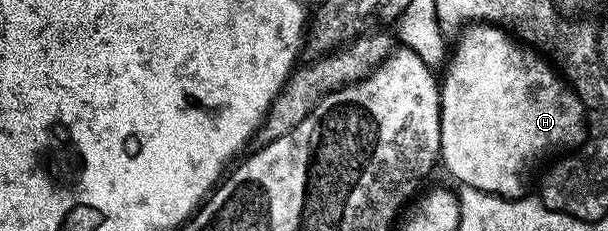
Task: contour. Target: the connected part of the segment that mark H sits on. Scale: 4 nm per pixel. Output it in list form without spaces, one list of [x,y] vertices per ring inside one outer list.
[[[471,24],[466,27],[458,35],[459,43],[454,44],[453,49],[449,54],[449,61],[446,63],[445,71],[447,70],[447,75],[442,75],[441,78],[441,93],[439,96],[439,115],[441,116],[441,144],[439,145],[439,153],[441,155],[441,166],[444,166],[445,169],[448,170],[449,173],[452,174],[453,177],[456,178],[456,183],[462,184],[464,186],[472,186],[473,188],[477,188],[481,192],[489,192],[490,194],[496,194],[497,196],[501,196],[502,198],[521,198],[524,197],[528,193],[527,190],[527,173],[530,172],[531,169],[534,168],[535,165],[538,164],[542,158],[547,158],[550,154],[559,154],[562,150],[571,150],[580,145],[584,141],[585,138],[585,107],[581,99],[579,99],[578,94],[575,93],[574,90],[571,89],[570,85],[560,75],[557,73],[556,67],[552,65],[550,61],[542,53],[536,52],[532,47],[516,40],[508,31],[498,27],[492,26],[490,24]]]

